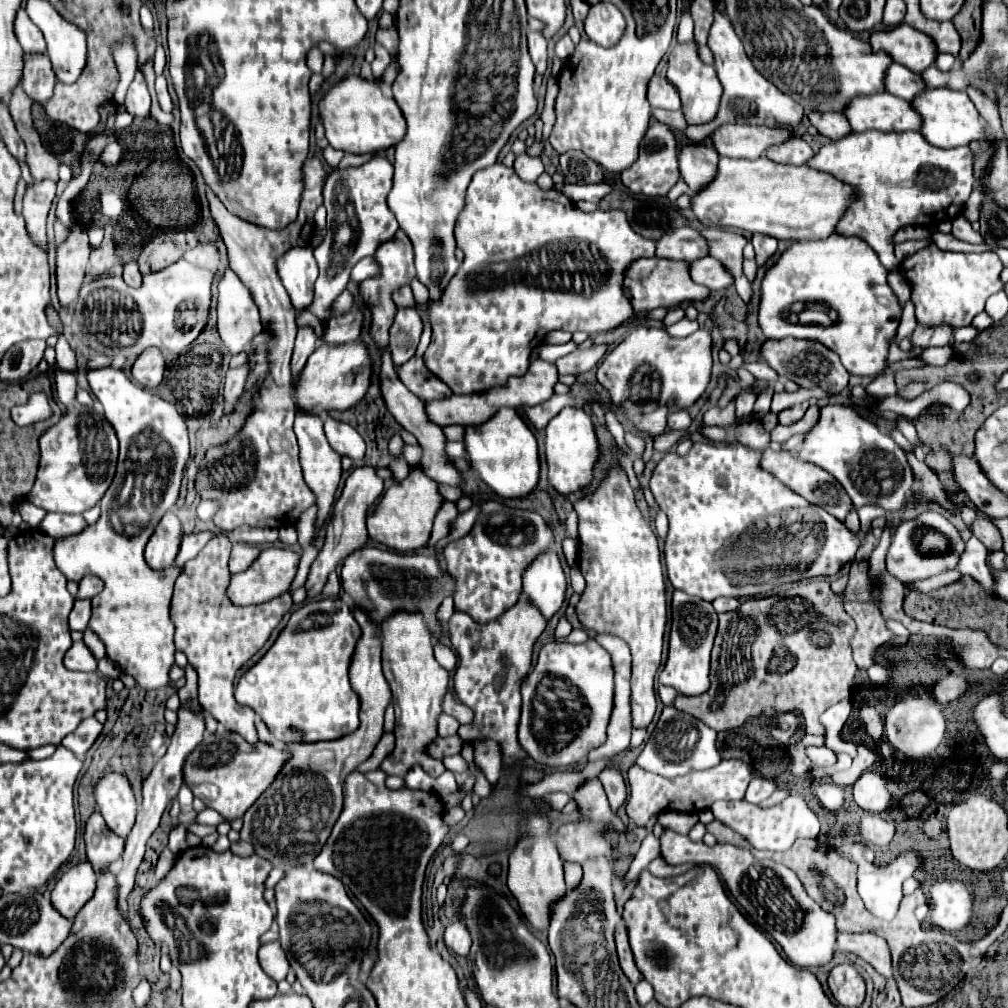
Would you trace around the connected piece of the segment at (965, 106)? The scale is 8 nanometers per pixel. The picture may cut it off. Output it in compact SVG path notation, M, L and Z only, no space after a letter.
M928 89L918 97L918 101L912 101L914 107L918 107L918 113L922 113L924 125L922 135L926 141L930 141L934 147L950 149L960 145L970 145L972 141L984 139L984 123L980 119L980 113L976 111L974 103L970 101L966 91L952 91L952 89Z

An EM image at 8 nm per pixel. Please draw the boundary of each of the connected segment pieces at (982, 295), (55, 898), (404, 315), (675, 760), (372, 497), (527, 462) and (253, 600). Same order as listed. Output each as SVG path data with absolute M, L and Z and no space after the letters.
M930 243L916 255L904 259L900 269L912 287L916 319L922 325L936 325L938 321L954 321L954 327L970 325L972 319L984 311L986 299L1004 289L1004 283L1000 283L1004 265L994 251L984 251L978 255L954 253L942 251Z
M88 861L70 867L56 883L52 891L52 905L68 919L74 919L76 913L90 901L96 891L96 873Z
M398 307L394 323L390 327L390 343L388 343L394 365L406 363L416 353L420 335L422 335L422 321L418 311L414 307L406 309Z
M664 707L656 729L648 737L642 753L636 759L636 765L662 777L678 777L678 775L686 775L688 771L710 769L720 761L722 757L716 747L714 729L710 729L708 725L702 725L702 721L678 711L676 707Z
M356 467L348 479L346 485L342 489L342 495L338 497L338 501L334 503L334 509L330 513L330 523L326 529L326 537L324 537L324 547L318 553L316 561L310 567L310 575L306 581L306 593L308 597L318 597L322 593L322 587L328 581L328 575L342 565L344 557L348 557L350 553L362 549L364 545L368 545L368 531L366 531L366 515L372 509L372 505L378 501L378 497L384 491L384 481L376 475L376 471L372 467Z
M500 409L494 415L494 421L468 427L464 443L472 469L478 471L482 481L488 483L488 487L492 487L500 497L524 497L536 489L540 479L538 441L516 409Z
M290 547L264 549L262 557L258 557L258 561L254 561L254 565L250 569L246 569L246 573L232 575L232 583L228 589L230 599L234 599L236 605L256 605L256 603L264 603L264 601L270 601L270 599L286 593L296 577L300 557L302 557L302 553L294 551Z

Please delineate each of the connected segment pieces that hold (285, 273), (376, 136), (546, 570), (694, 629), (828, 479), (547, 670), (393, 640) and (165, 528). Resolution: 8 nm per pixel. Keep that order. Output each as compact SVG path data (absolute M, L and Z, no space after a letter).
M290 249L290 253L282 255L282 261L278 261L278 273L296 309L296 315L308 311L314 297L314 281L318 277L318 265L312 249Z
M356 75L340 81L322 97L320 115L324 119L326 139L330 145L346 153L378 153L398 145L406 137L406 121L396 101L386 97L380 85Z
M554 551L544 553L542 557L538 557L538 561L534 561L526 569L526 573L524 573L524 595L532 605L538 607L538 611L544 615L546 621L560 611L564 597L566 597L566 577L564 577L564 571L560 567L558 555Z
M674 591L672 597L672 631L670 631L670 651L664 671L660 673L660 685L674 687L680 695L696 697L710 689L710 651L714 645L718 629L718 615L712 603L702 601L700 597Z
M766 449L764 455L762 455L762 467L766 471L774 473L782 483L786 483L786 487L796 491L798 495L802 495L810 503L826 509L830 515L834 515L840 521L844 521L848 517L848 513L852 513L852 509L854 509L854 503L848 497L848 493L842 489L842 485L828 471L824 471L822 467L818 467L814 463L802 461L798 457L792 457L790 453L776 453L772 449Z
M594 639L586 643L558 643L550 641L540 649L538 663L522 683L522 717L518 727L518 739L524 751L540 765L552 769L566 769L586 759L590 749L600 747L606 741L606 727L614 707L614 667L610 653Z
M398 613L396 617L390 617L390 621L386 621L386 629L382 631L382 667L384 667L384 677L388 681L392 693L392 705L396 711L396 727L394 727L396 747L380 767L388 775L398 775L398 777L406 777L406 773L414 765L420 765L428 775L433 777L442 775L446 771L446 767L444 767L442 759L434 759L428 755L428 743L432 743L438 737L438 731L436 731L438 729L438 711L442 711L442 699L448 691L450 675L434 659L432 637L430 637L430 633L426 633L426 625L418 615Z
M170 511L170 513L166 513L166 517L162 517L162 521L158 523L158 529L154 531L154 535L150 537L150 541L146 545L146 551L144 551L146 563L152 569L170 567L178 555L180 539L182 539L180 521Z

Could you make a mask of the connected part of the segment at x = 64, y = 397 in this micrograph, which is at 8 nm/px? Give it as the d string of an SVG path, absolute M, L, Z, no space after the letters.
M56 369L54 373L54 391L58 395L58 401L64 407L72 407L76 401L76 377L72 373L64 373L62 369Z

